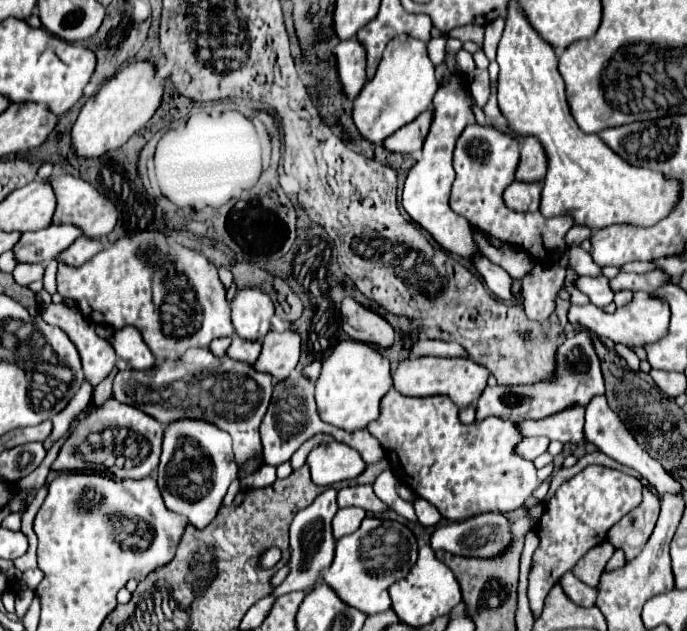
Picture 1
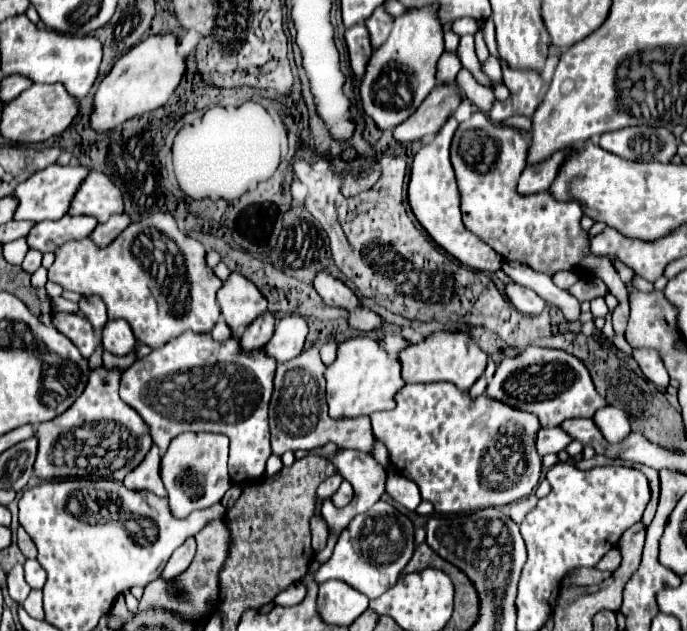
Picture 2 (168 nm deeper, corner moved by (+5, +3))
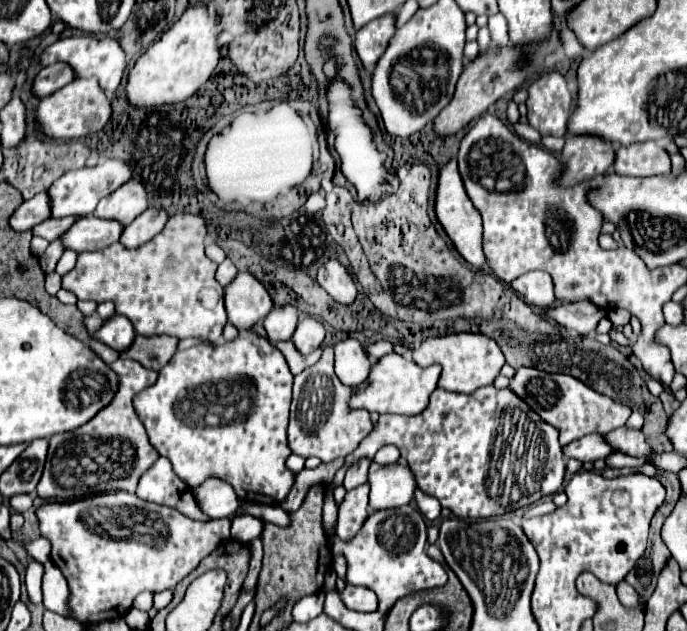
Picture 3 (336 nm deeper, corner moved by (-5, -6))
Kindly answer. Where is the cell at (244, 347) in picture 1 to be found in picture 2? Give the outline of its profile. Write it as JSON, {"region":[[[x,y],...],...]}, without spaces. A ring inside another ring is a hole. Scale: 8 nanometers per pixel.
{"region":[[[266,312],[264,316],[260,316],[260,320],[254,320],[240,336],[240,348],[244,352],[252,352],[252,350],[258,350],[262,348],[270,338],[272,338],[272,332],[274,332],[274,316],[270,312]]]}

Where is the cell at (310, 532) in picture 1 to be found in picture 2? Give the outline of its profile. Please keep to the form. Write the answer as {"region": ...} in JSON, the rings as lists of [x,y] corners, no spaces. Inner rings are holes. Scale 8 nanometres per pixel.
{"region":[[[334,474],[332,478],[328,478],[328,480],[324,480],[324,482],[320,484],[320,488],[318,488],[318,492],[316,492],[316,512],[320,512],[324,500],[328,500],[330,496],[334,496],[334,492],[338,490],[338,486],[340,486],[342,480],[344,480],[344,478],[340,478],[338,474]]]}

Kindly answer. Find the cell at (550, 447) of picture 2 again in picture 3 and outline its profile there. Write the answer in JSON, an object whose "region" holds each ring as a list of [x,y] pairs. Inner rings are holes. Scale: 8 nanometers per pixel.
{"region":[[[590,433],[564,447],[566,457],[576,457],[580,461],[598,461],[612,455],[616,449],[598,433]]]}

